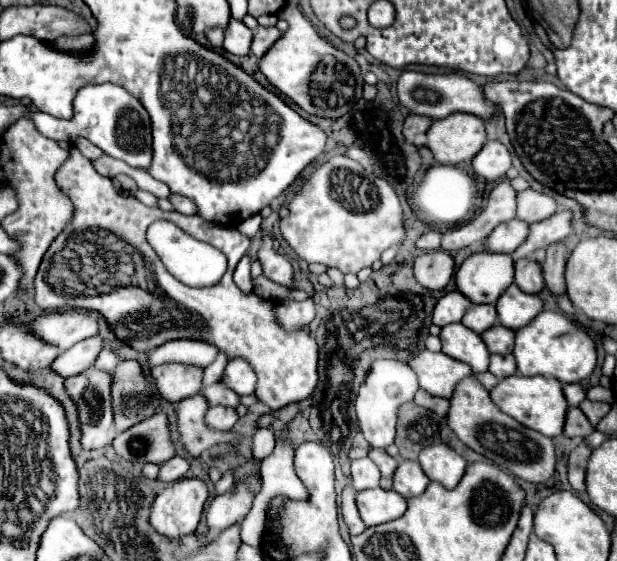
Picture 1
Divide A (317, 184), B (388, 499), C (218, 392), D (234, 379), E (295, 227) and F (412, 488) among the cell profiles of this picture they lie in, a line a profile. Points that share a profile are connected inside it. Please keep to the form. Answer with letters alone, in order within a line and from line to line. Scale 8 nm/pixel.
A E
B
C
D
F

